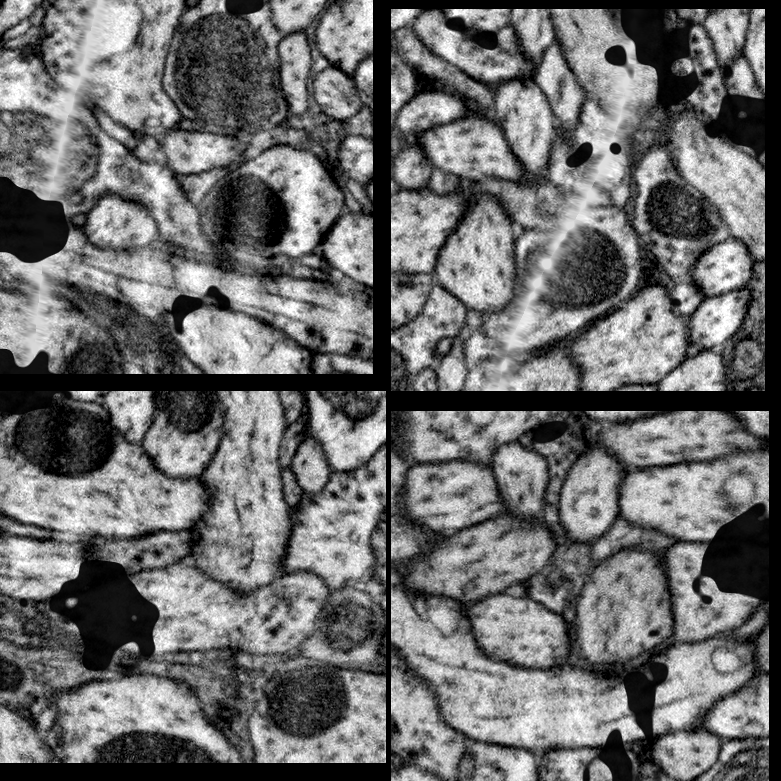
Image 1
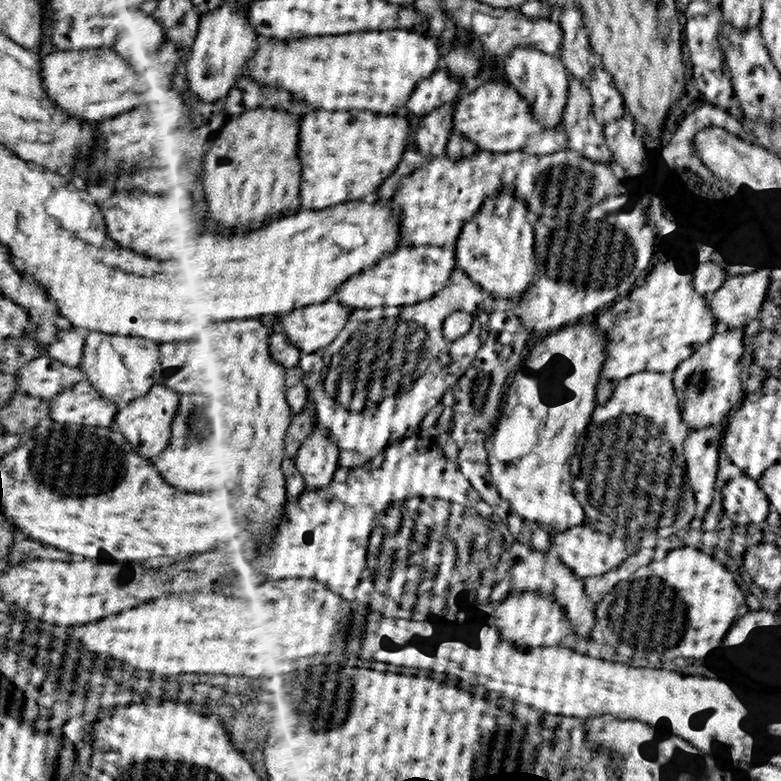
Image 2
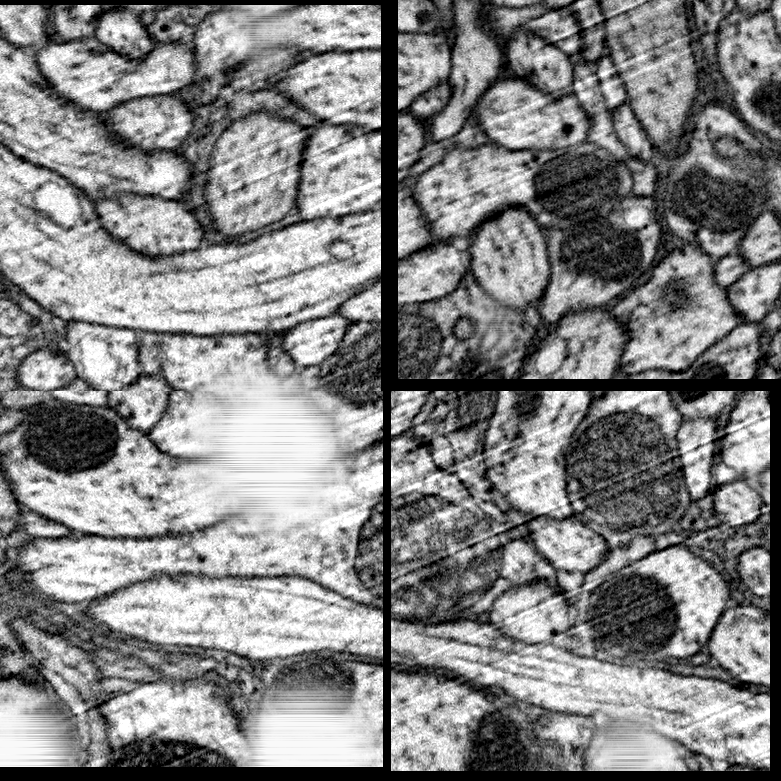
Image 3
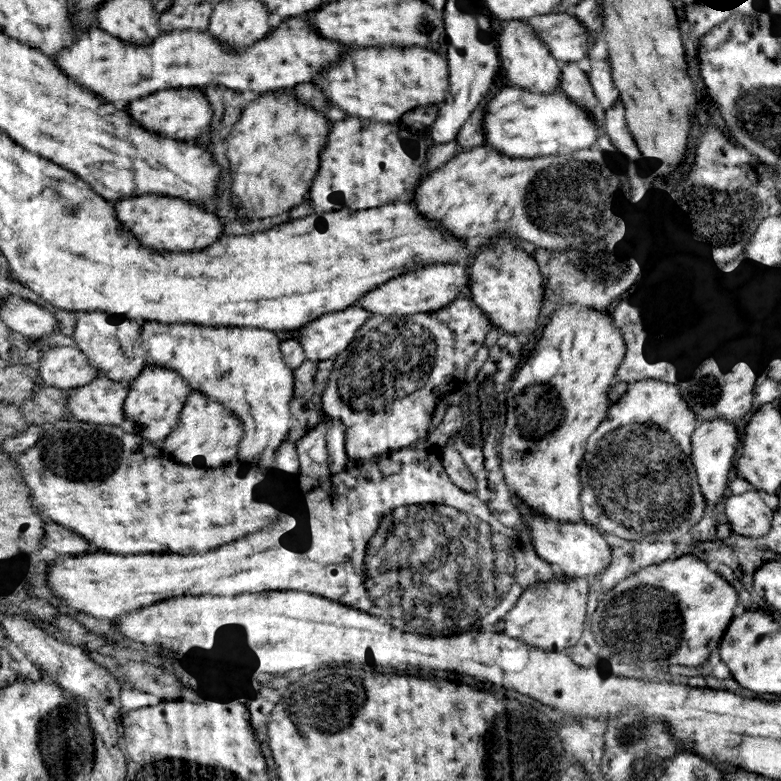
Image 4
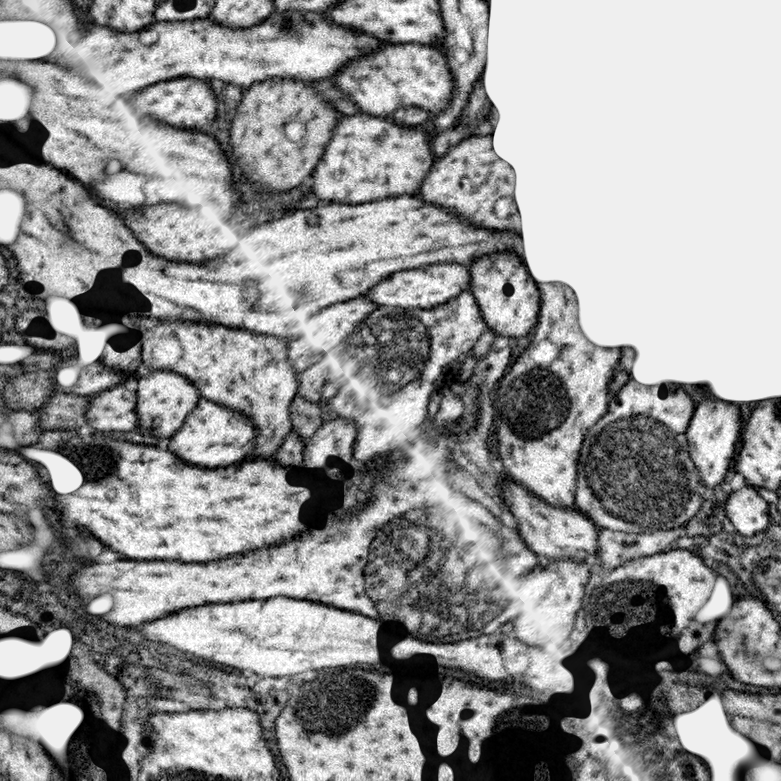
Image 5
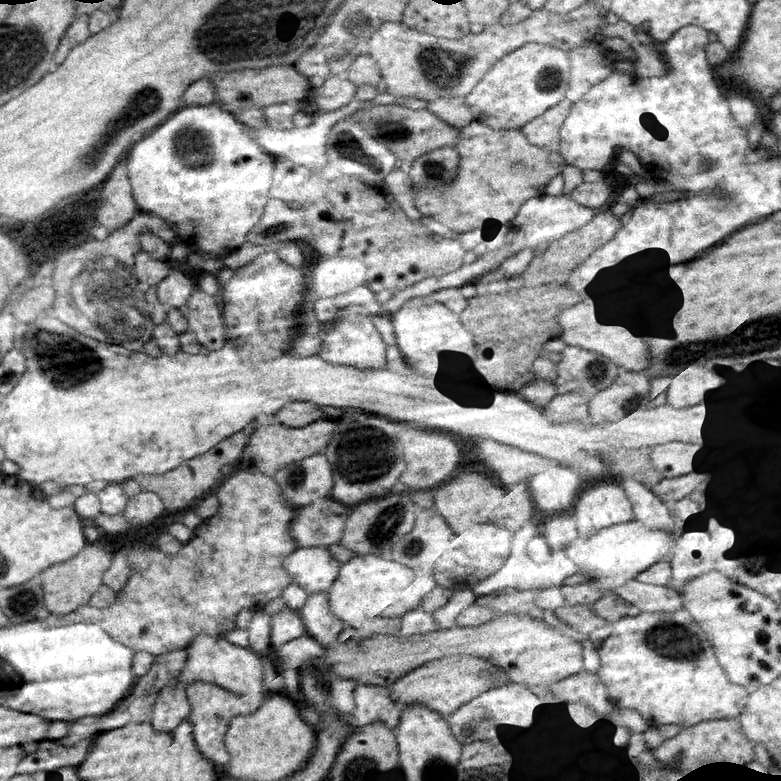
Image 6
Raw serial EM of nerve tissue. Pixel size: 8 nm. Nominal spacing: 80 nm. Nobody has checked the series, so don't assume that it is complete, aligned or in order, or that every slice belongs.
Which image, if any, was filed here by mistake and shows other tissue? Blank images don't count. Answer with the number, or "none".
6

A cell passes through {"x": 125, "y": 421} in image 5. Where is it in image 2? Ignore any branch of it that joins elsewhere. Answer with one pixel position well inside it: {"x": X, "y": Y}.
{"x": 80, "y": 405}

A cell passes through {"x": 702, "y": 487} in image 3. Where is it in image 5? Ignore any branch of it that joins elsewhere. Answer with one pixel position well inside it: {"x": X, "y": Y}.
{"x": 714, "y": 437}

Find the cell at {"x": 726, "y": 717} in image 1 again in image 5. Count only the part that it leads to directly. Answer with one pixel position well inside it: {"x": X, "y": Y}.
{"x": 423, "y": 288}

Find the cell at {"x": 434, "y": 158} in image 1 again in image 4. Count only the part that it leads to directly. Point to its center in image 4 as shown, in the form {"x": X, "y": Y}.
{"x": 523, "y": 124}

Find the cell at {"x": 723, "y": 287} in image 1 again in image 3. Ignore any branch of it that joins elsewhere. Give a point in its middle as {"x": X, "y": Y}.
{"x": 766, "y": 244}

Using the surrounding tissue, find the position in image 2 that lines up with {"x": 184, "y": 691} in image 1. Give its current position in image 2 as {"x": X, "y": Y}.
{"x": 193, "y": 714}

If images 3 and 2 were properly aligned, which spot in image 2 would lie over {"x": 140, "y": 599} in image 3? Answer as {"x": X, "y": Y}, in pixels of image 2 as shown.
{"x": 150, "y": 624}

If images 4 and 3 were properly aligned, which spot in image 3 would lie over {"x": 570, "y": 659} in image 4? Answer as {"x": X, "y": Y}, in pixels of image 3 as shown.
{"x": 558, "y": 648}

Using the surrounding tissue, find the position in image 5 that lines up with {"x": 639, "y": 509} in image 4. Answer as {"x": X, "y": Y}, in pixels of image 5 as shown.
{"x": 635, "y": 503}

